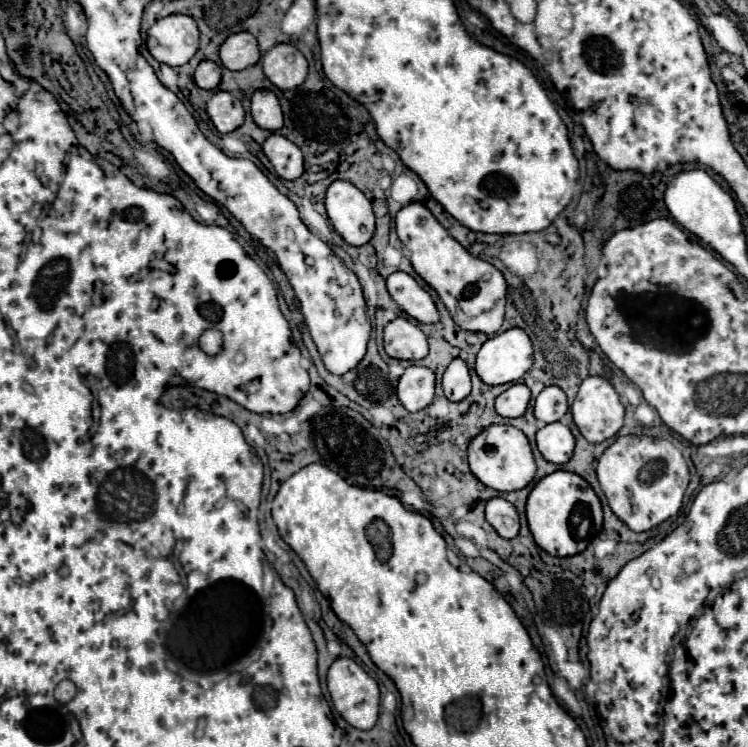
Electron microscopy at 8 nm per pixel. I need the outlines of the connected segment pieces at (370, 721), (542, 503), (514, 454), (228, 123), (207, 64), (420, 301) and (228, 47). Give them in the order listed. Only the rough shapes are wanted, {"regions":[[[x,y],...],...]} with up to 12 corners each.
{"regions":[[[336,658],[328,692],[358,730],[378,720],[380,690],[352,658]],[[578,474],[530,492],[536,544],[576,556],[602,530],[602,504]],[[484,428],[468,446],[472,474],[492,490],[522,490],[536,462],[526,434]],[[216,92],[206,112],[218,132],[244,124],[242,102]],[[210,60],[200,62],[194,80],[204,90],[218,88],[222,68]],[[406,272],[386,280],[392,300],[422,324],[438,322],[432,296]],[[250,32],[226,38],[220,60],[244,70],[260,60],[258,40]]]}

